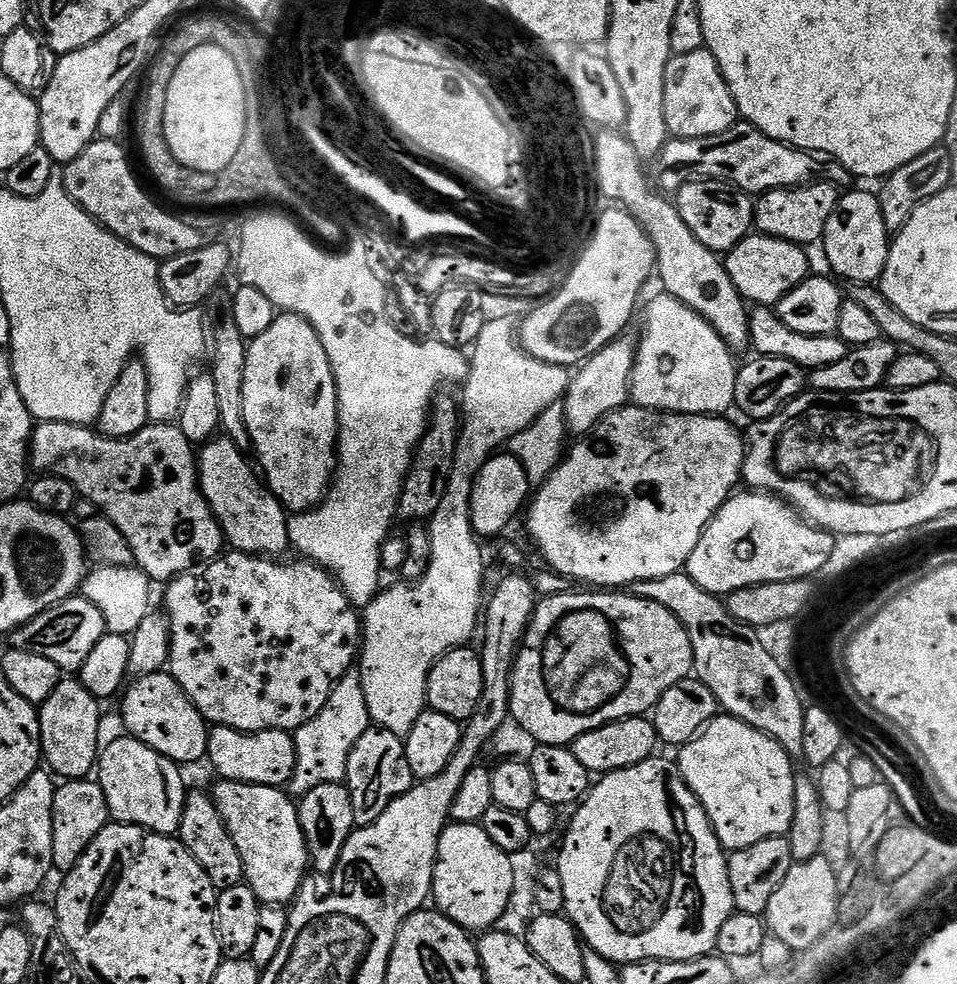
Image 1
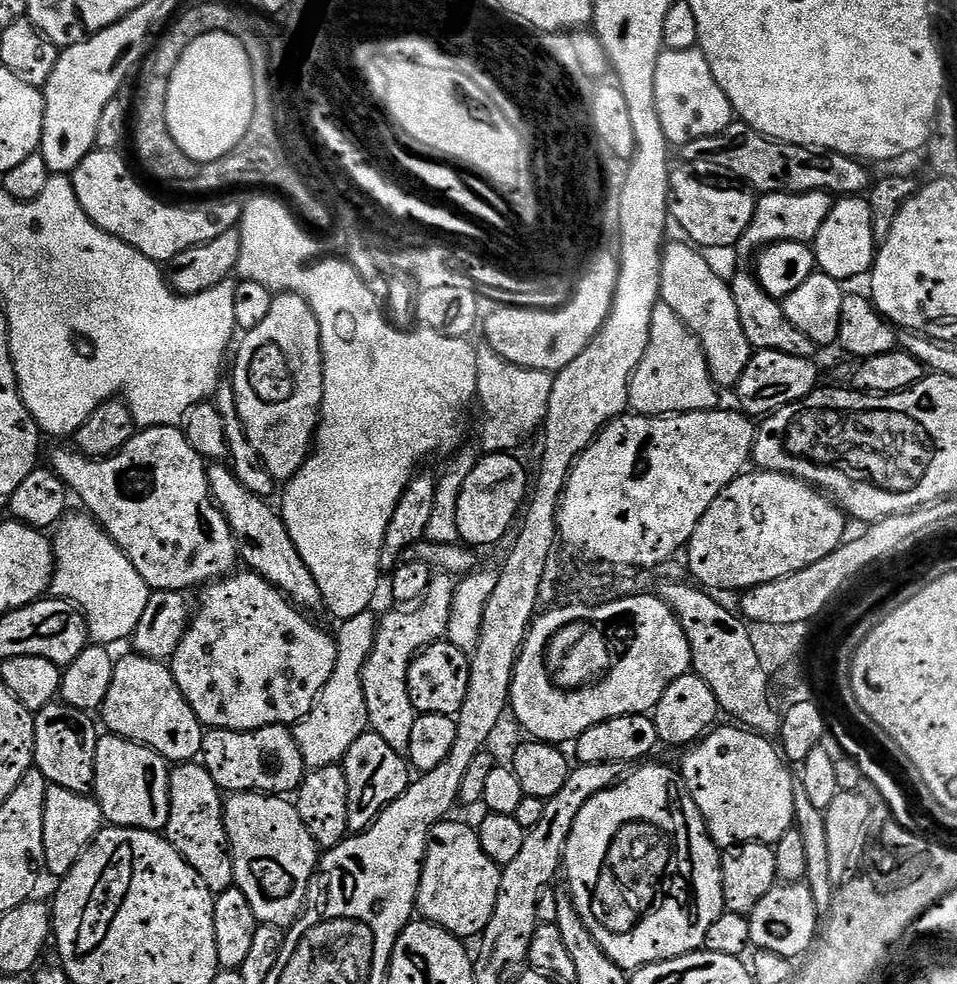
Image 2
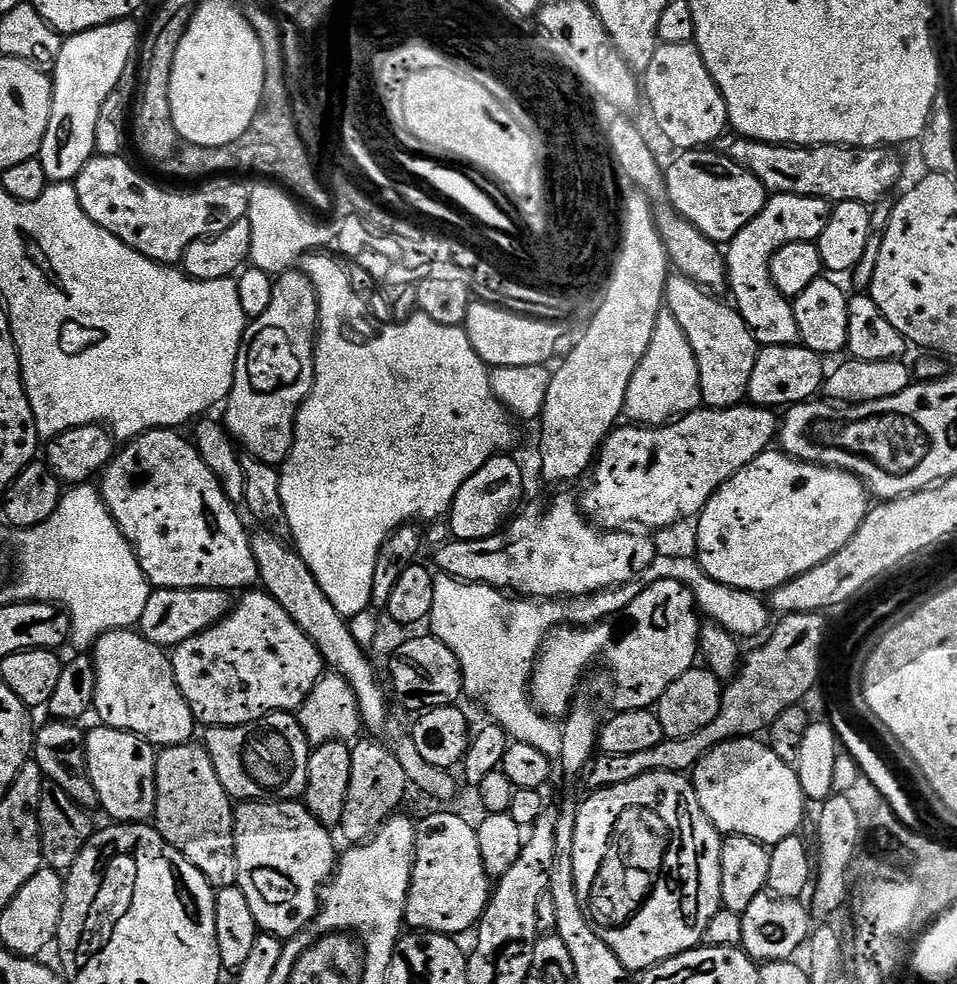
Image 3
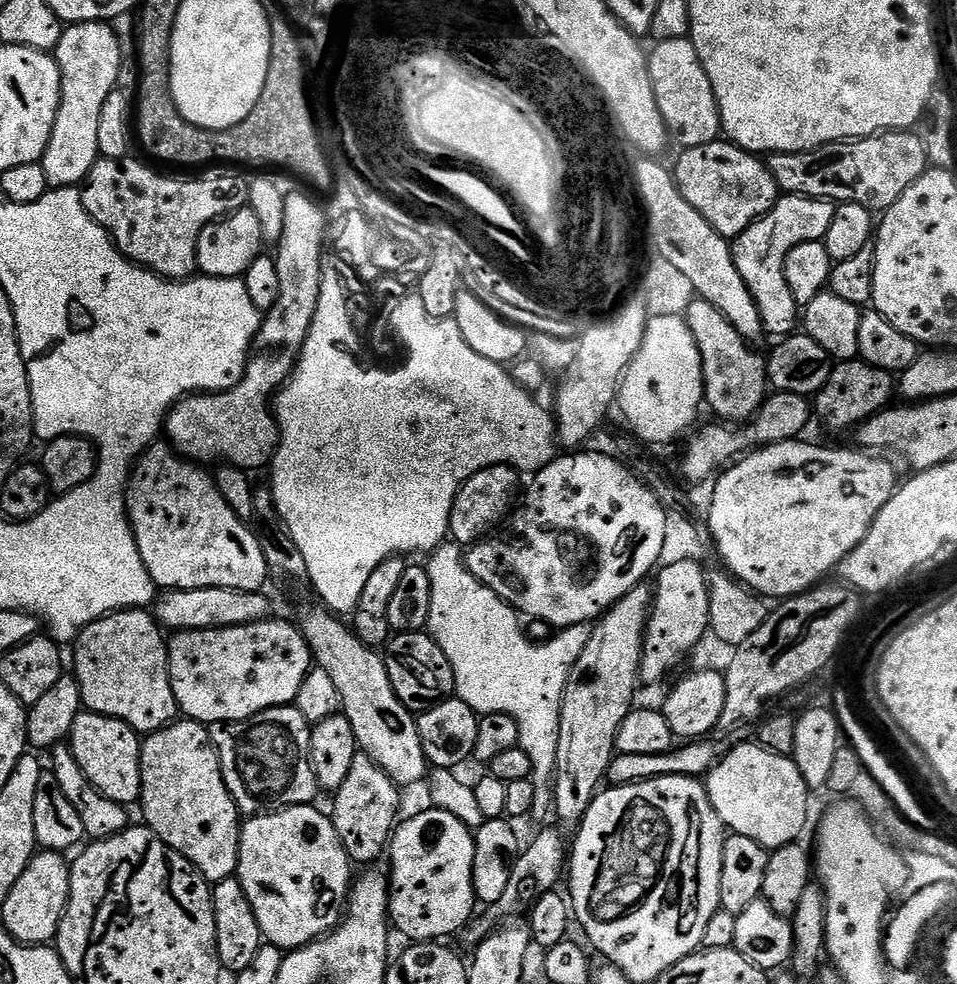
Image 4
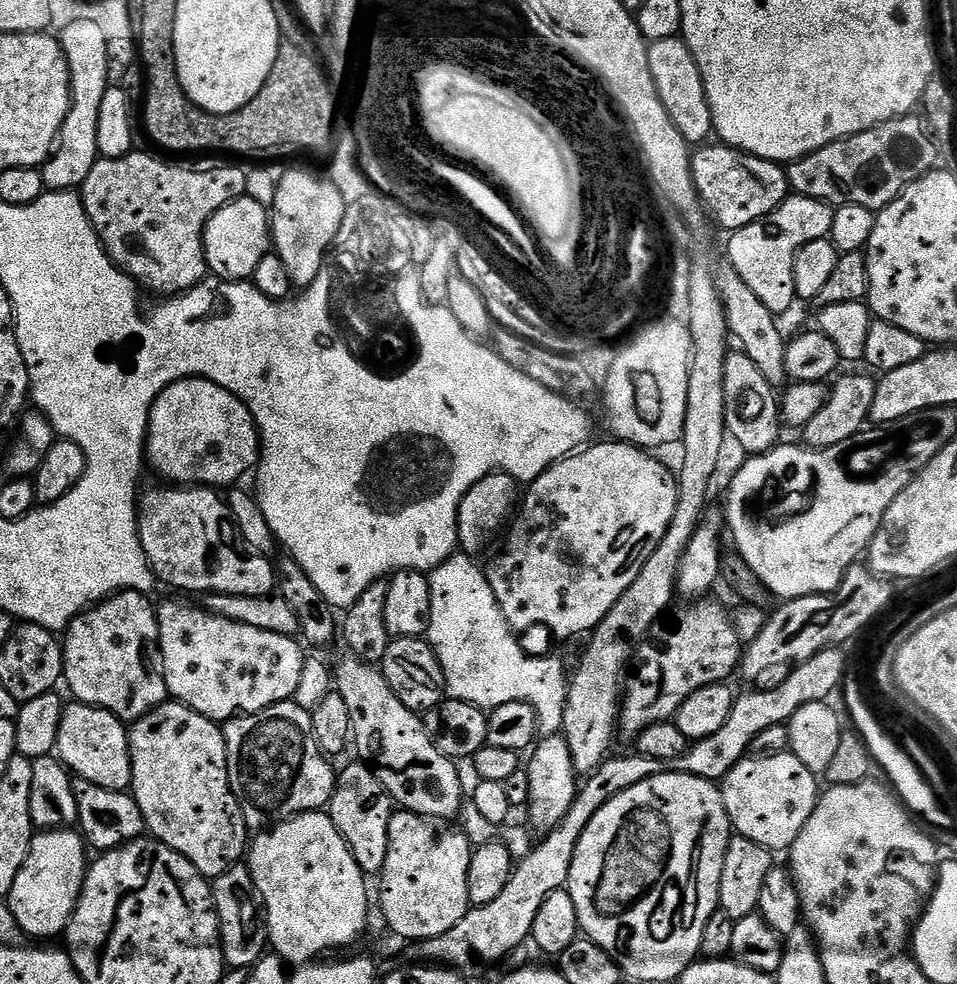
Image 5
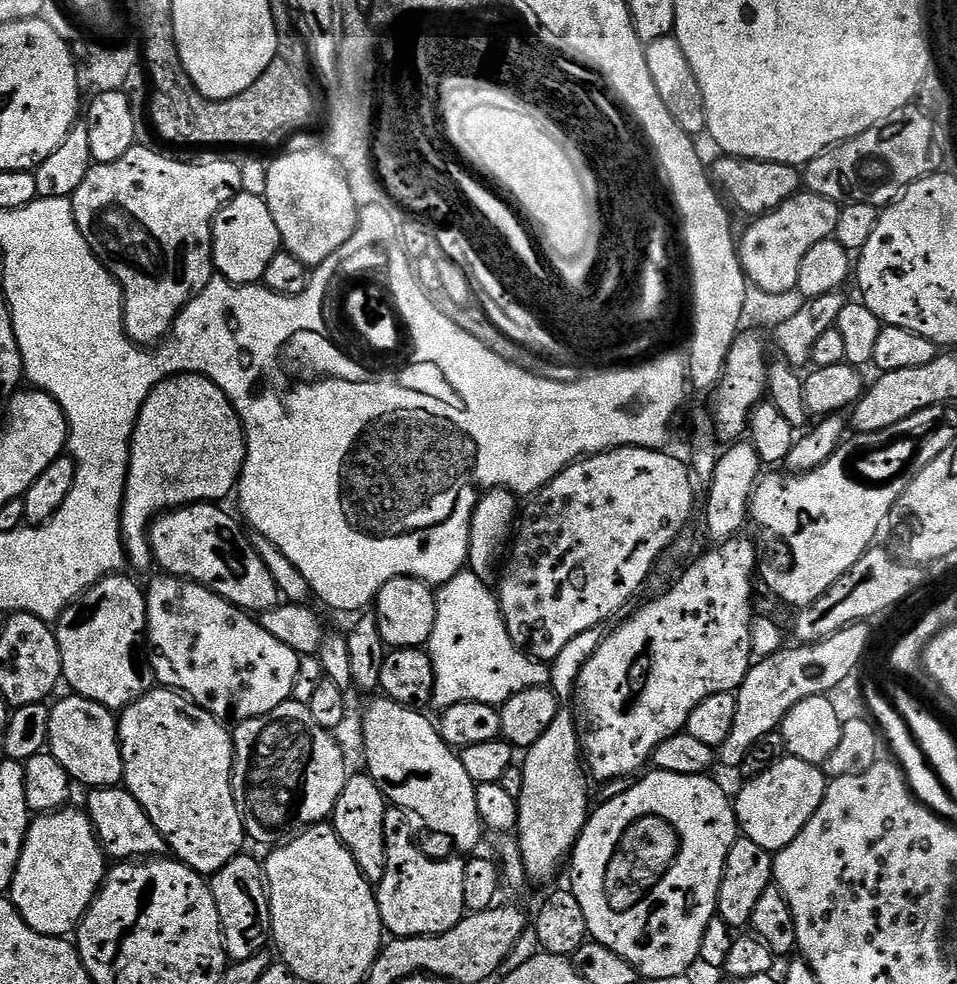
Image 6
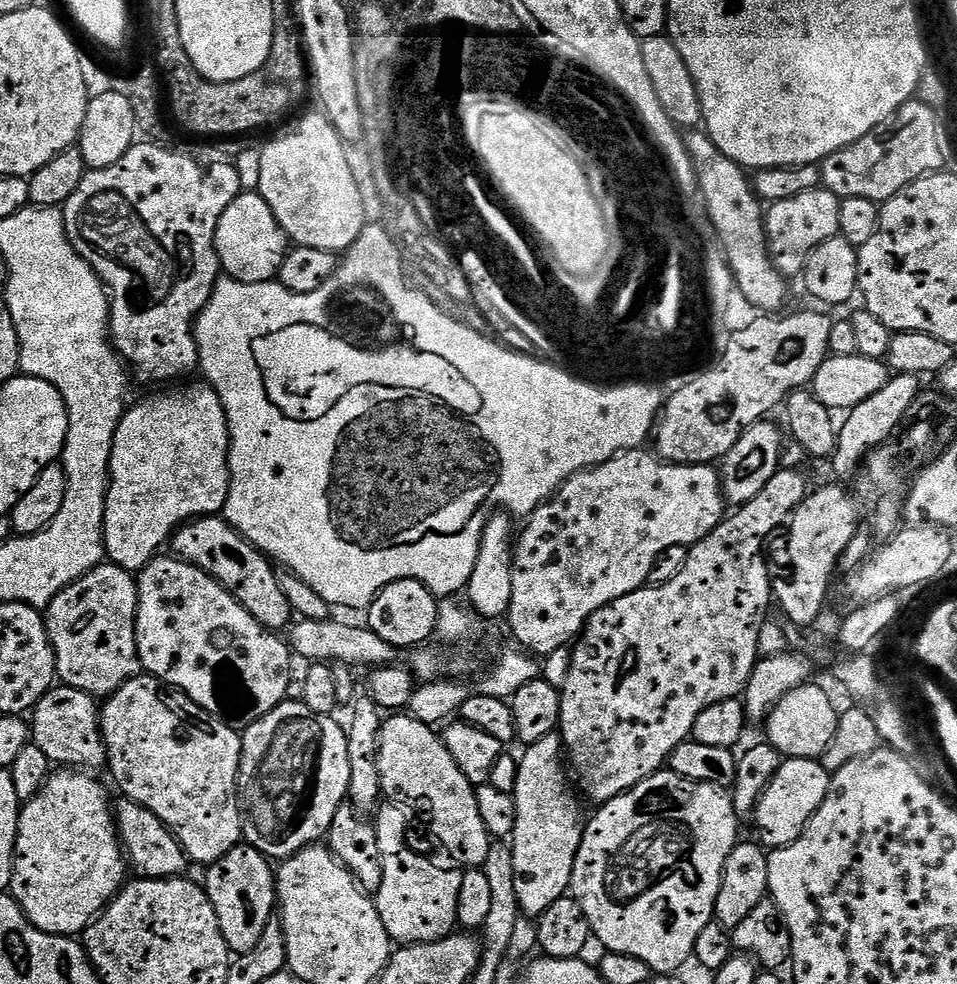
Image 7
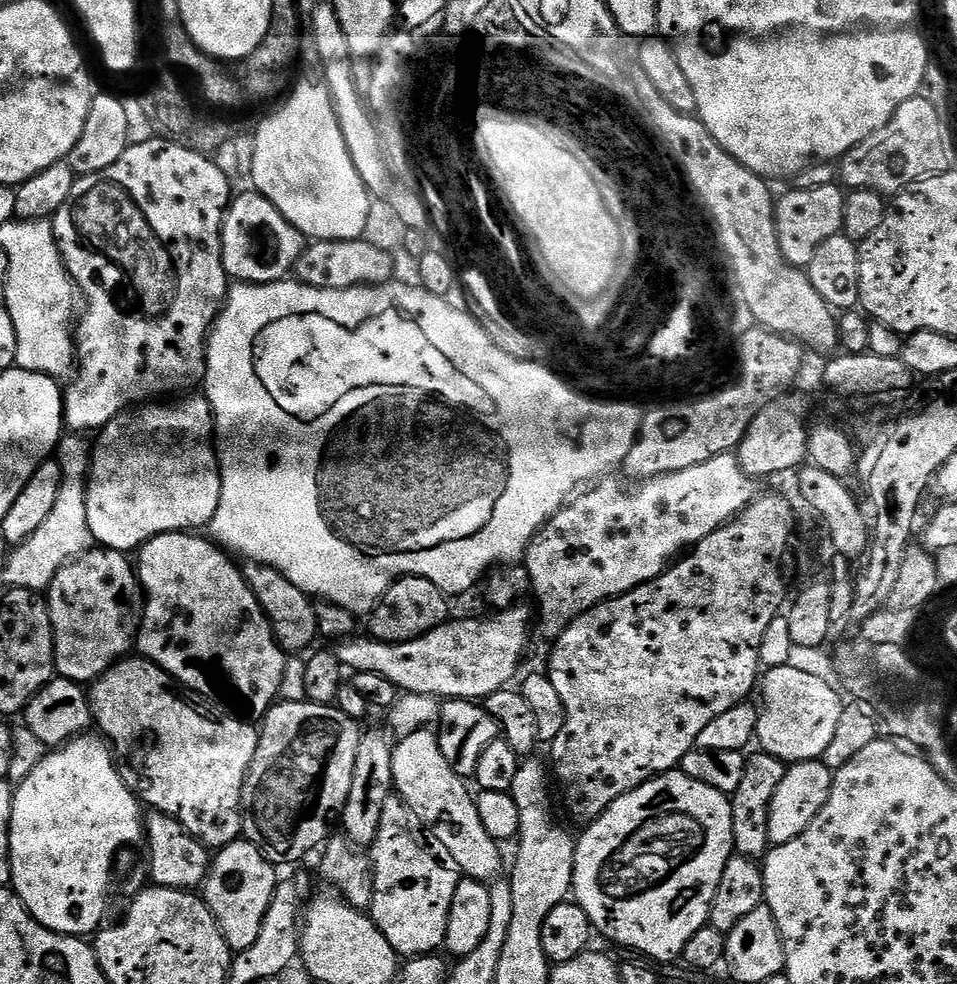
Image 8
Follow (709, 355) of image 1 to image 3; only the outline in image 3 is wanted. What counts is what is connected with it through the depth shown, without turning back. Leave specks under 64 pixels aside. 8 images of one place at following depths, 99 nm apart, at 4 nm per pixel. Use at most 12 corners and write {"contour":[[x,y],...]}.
{"contour":[[661,311],[624,403],[640,426],[701,404],[694,350]]}

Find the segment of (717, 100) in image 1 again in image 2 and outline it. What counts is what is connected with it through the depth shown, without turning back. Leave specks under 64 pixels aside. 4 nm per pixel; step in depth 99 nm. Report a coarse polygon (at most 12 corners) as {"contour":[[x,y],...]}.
{"contour":[[699,47],[660,53],[654,102],[673,146],[724,132],[732,104]]}

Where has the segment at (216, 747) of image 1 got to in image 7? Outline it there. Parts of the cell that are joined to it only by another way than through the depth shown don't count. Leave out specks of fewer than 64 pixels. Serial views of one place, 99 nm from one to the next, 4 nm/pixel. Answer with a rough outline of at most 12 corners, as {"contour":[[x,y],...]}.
{"contour":[[285,702],[243,729],[243,839],[283,862],[348,800],[348,733]]}

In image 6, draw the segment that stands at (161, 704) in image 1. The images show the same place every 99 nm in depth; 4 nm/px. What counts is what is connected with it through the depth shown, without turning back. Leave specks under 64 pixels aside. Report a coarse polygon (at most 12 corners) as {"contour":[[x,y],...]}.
{"contour":[[99,580],[55,621],[62,680],[123,710],[154,687],[148,598]]}

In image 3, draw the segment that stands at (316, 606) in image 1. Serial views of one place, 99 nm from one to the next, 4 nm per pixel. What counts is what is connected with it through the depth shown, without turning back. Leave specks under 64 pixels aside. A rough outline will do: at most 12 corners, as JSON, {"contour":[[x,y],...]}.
{"contour":[[248,590],[170,656],[204,726],[295,713],[326,672]]}

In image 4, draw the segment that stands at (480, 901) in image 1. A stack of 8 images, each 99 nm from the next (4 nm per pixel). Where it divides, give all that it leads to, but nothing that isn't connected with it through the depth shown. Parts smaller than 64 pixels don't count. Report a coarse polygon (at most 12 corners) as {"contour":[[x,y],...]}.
{"contour":[[435,806],[390,841],[390,924],[440,942],[473,919],[473,829]]}

